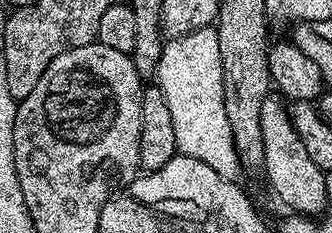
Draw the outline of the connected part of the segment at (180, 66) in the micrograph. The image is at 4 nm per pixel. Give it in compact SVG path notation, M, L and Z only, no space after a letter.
M211 26L202 27L167 42L156 66L155 78L172 111L170 118L174 121L177 152L194 157L215 171L221 170L220 163L239 164L230 121L226 117L224 66L215 30Z

